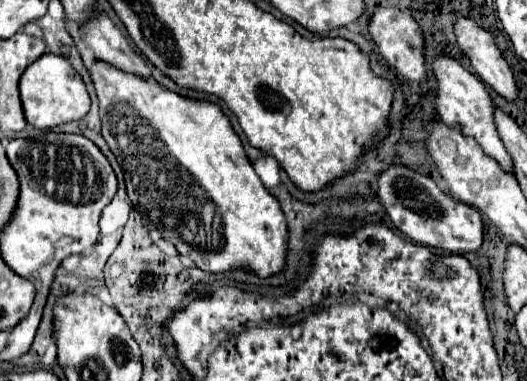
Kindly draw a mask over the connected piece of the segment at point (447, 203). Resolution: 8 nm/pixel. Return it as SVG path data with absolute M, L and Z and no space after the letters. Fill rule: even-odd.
M390 165L378 177L378 197L384 203L392 223L416 243L448 249L454 253L476 251L482 245L480 213L474 207L442 193L438 185L426 175L420 175L404 165Z

